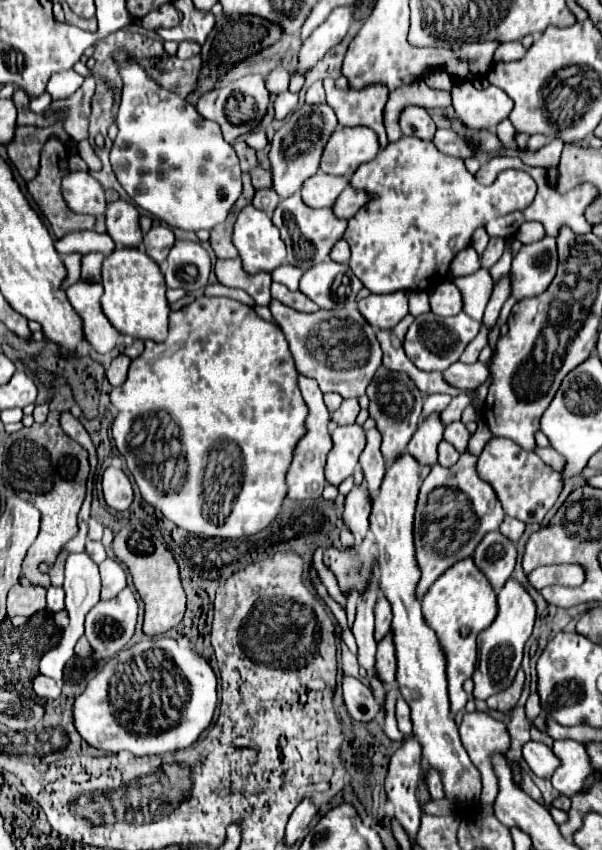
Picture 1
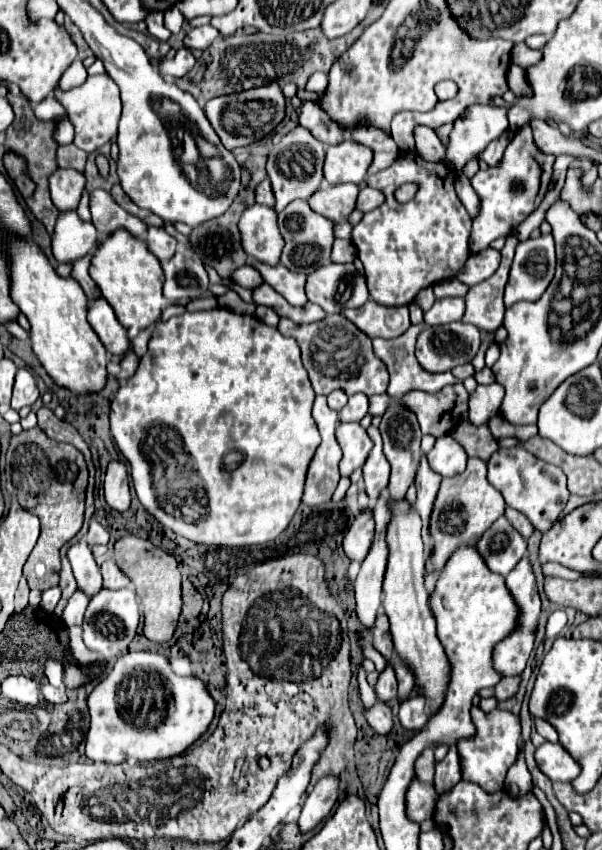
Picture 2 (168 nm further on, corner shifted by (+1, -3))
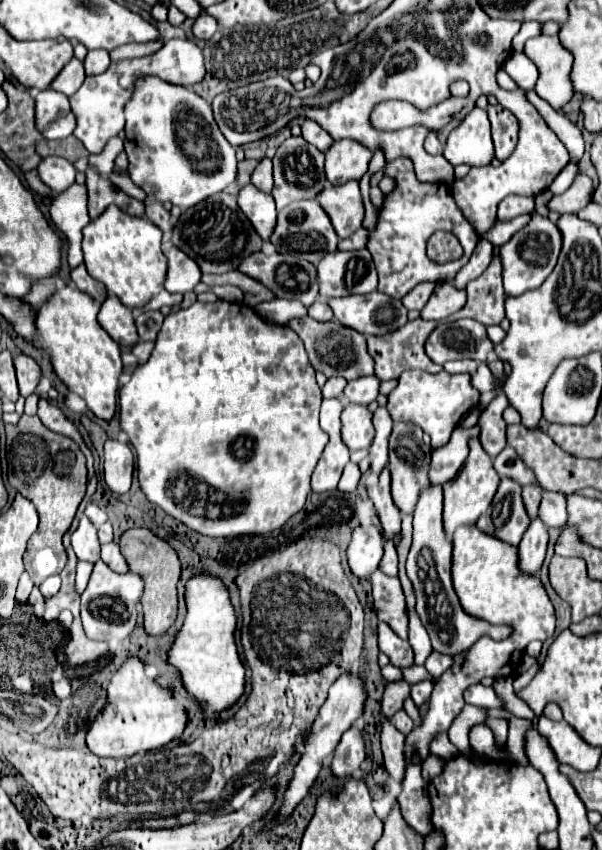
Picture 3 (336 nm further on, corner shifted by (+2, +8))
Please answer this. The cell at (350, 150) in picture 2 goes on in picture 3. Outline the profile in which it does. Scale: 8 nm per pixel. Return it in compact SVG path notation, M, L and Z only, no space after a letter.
M343 139L335 141L327 151L325 151L325 173L327 179L337 185L345 183L349 179L361 179L367 173L367 165L371 159L373 151L363 149L359 141Z

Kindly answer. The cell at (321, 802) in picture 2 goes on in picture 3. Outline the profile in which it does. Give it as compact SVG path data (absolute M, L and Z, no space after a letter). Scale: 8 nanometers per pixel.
M351 727L343 733L333 759L331 759L331 773L333 777L351 777L365 759L365 743L363 733L357 727Z

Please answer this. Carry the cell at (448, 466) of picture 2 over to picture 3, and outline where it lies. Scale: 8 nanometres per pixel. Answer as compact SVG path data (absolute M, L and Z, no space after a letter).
M461 425L455 427L455 433L451 433L451 441L447 445L441 445L439 449L431 451L431 469L429 477L431 483L443 485L445 481L451 481L455 473L463 467L467 453L469 453L469 439L479 435L479 427L465 429Z

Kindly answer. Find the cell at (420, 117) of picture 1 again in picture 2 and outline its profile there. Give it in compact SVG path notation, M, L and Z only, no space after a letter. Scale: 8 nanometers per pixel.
M424 126L416 128L414 138L416 138L416 152L420 152L420 156L424 160L428 160L428 162L444 162L446 148L442 146L438 136L430 128L424 128Z

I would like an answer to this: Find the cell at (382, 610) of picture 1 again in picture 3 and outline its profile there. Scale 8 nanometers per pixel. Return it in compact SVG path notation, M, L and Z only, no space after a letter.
M379 621L377 625L377 639L379 639L379 651L383 651L395 667L407 667L413 663L411 645L399 639L397 633L383 621Z

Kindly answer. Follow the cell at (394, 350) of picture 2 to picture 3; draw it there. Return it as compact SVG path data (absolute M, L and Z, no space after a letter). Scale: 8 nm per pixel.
M421 317L415 321L407 321L407 325L399 327L395 333L387 333L383 337L367 337L367 347L371 357L375 359L375 373L381 381L397 379L407 369L421 369L427 373L439 373L443 367L433 363L425 353L421 353L421 343L425 343L427 335L437 327L437 321L423 321Z

